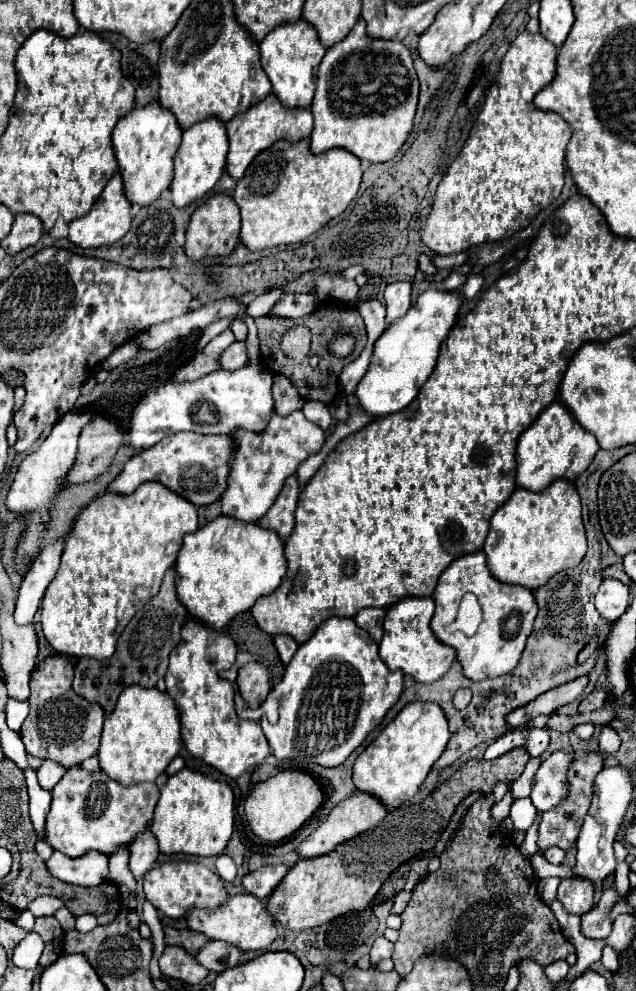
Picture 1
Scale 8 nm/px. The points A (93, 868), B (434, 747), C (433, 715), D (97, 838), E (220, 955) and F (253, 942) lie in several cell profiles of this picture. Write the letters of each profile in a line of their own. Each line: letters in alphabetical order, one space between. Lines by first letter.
A
B C
D
E
F

